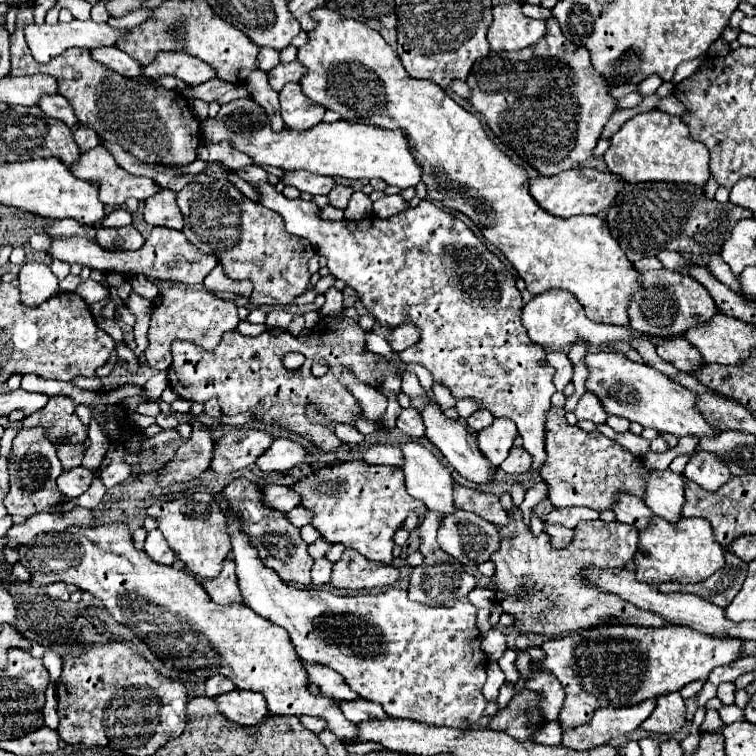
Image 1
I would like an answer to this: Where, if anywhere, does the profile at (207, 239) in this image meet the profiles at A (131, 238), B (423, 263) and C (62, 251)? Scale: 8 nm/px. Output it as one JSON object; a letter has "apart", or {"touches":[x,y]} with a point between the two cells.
{"A":"apart","B":{"touches":[286,228]},"C":{"touches":[197,247]}}

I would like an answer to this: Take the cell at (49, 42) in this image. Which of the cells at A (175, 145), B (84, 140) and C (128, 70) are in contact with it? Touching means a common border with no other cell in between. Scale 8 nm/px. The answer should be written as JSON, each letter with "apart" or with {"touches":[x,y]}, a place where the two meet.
{"A":{"touches":[29,47]},"B":"apart","C":{"touches":[103,46]}}

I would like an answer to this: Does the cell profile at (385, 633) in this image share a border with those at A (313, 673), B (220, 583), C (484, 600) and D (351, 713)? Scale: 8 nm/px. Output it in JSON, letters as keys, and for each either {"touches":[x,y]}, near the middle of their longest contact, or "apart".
{"A":{"touches":[336,671]},"B":{"touches":[237,581]},"C":{"touches":[471,603]},"D":{"touches":[374,702]}}

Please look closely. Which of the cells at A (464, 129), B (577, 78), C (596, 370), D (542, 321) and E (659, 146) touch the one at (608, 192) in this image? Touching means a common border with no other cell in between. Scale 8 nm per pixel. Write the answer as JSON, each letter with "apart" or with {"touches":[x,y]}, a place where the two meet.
{"A":{"touches":[552,213]},"B":{"touches":[561,171]},"C":"apart","D":"apart","E":{"touches":[618,175]}}

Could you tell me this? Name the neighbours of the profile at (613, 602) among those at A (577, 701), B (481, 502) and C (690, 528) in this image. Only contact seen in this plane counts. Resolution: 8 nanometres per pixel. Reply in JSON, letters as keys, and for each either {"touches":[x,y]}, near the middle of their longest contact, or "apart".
{"A":{"touches":[609,624]},"B":{"touches":[504,524]},"C":{"touches":[636,544]}}

